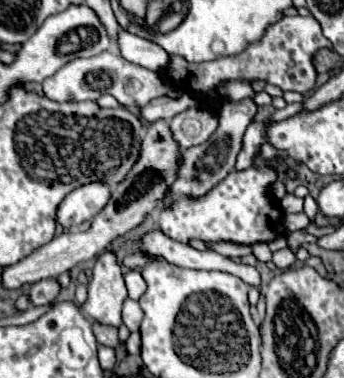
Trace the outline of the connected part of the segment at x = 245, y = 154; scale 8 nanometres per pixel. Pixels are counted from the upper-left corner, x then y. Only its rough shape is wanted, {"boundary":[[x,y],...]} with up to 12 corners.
{"boundary":[[252,121],[244,133],[244,145],[236,171],[248,169],[258,147],[268,141],[264,123]]}

